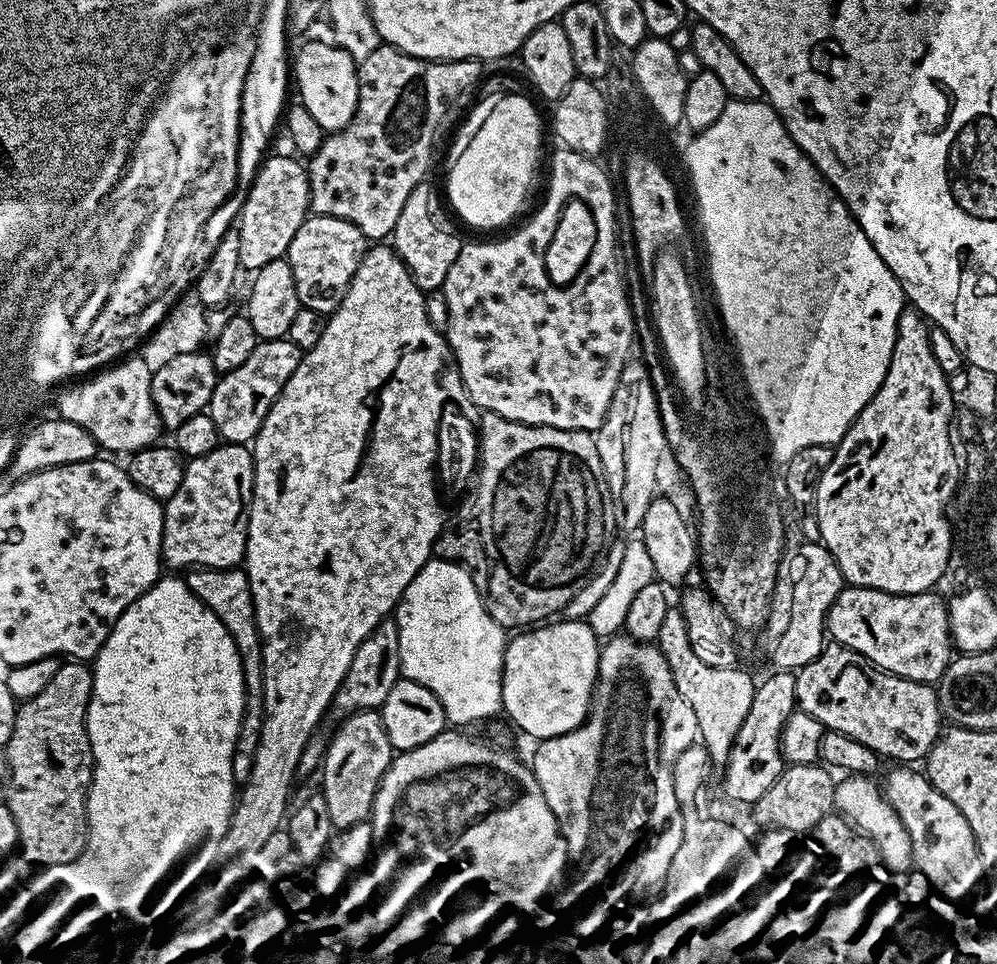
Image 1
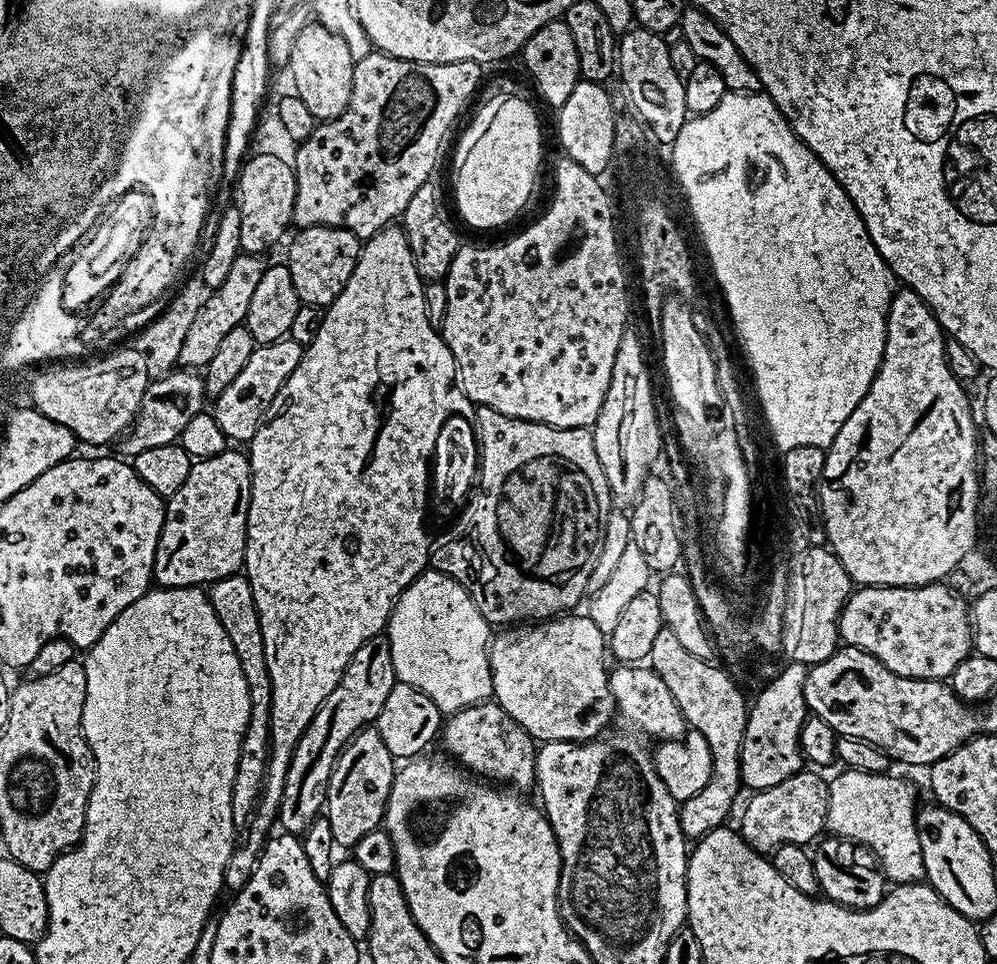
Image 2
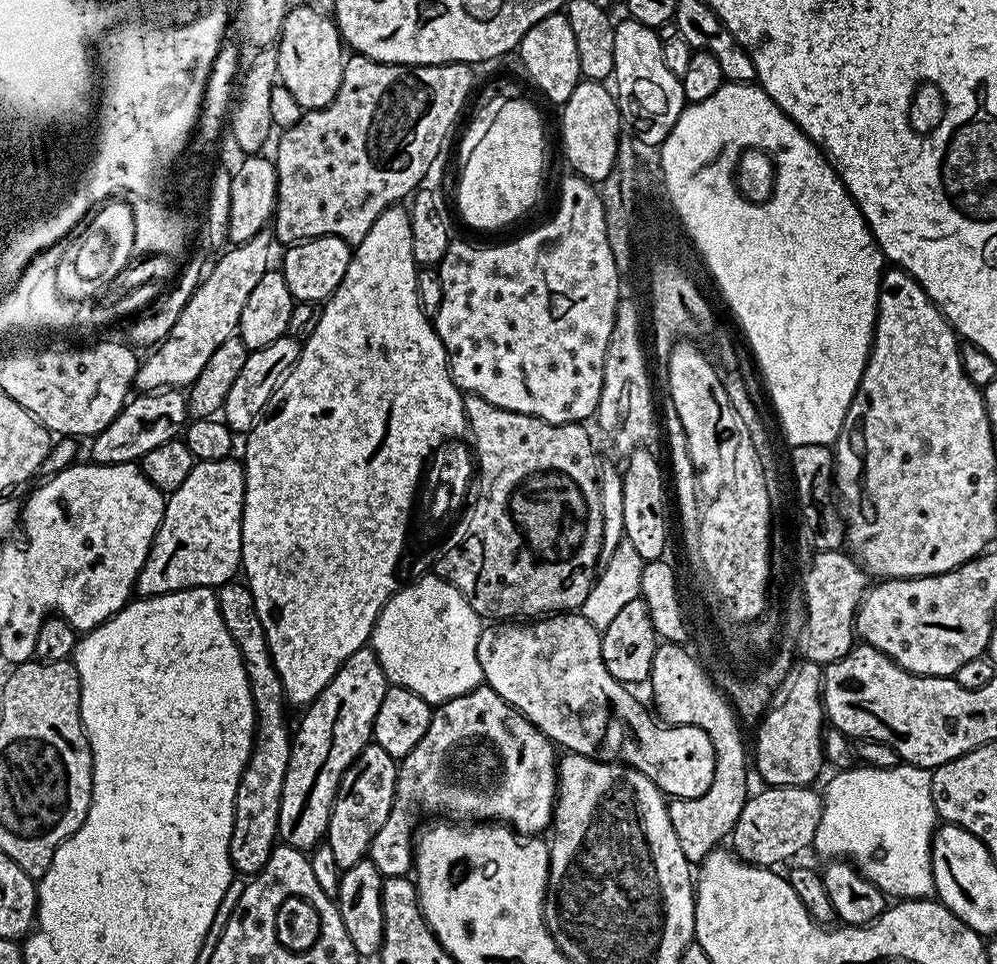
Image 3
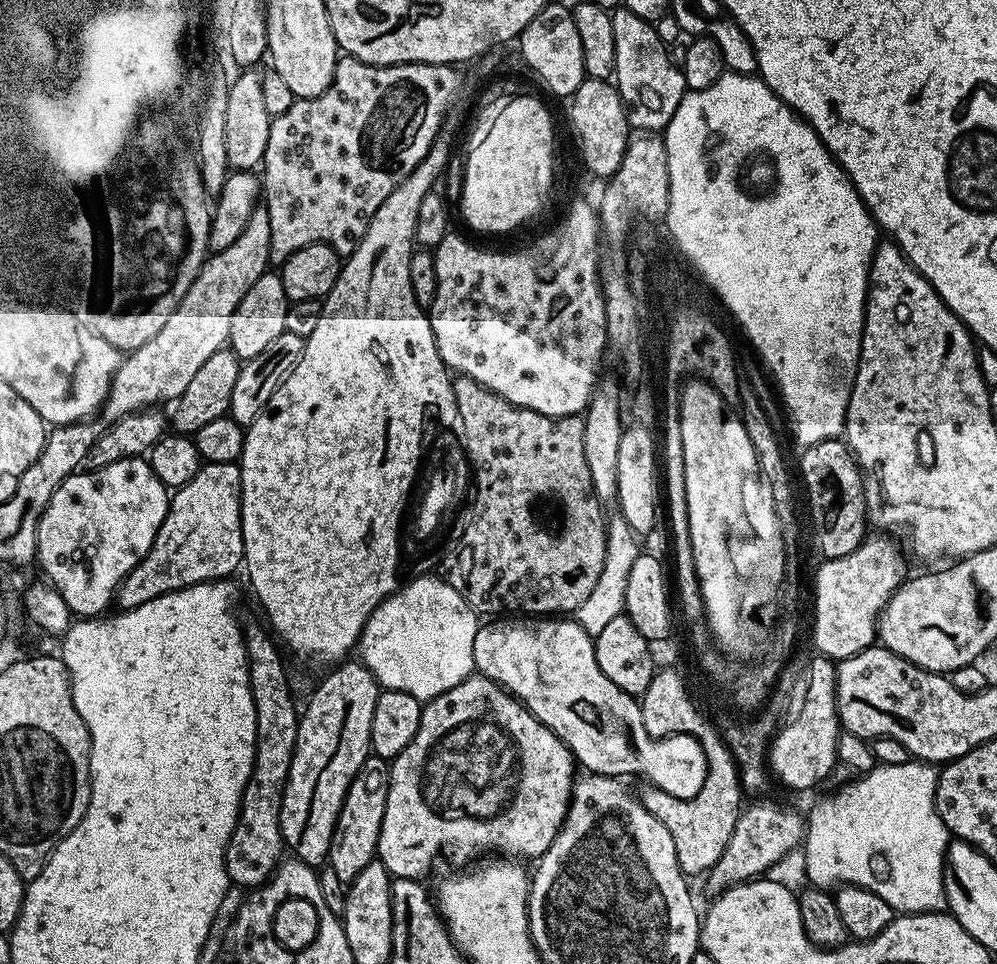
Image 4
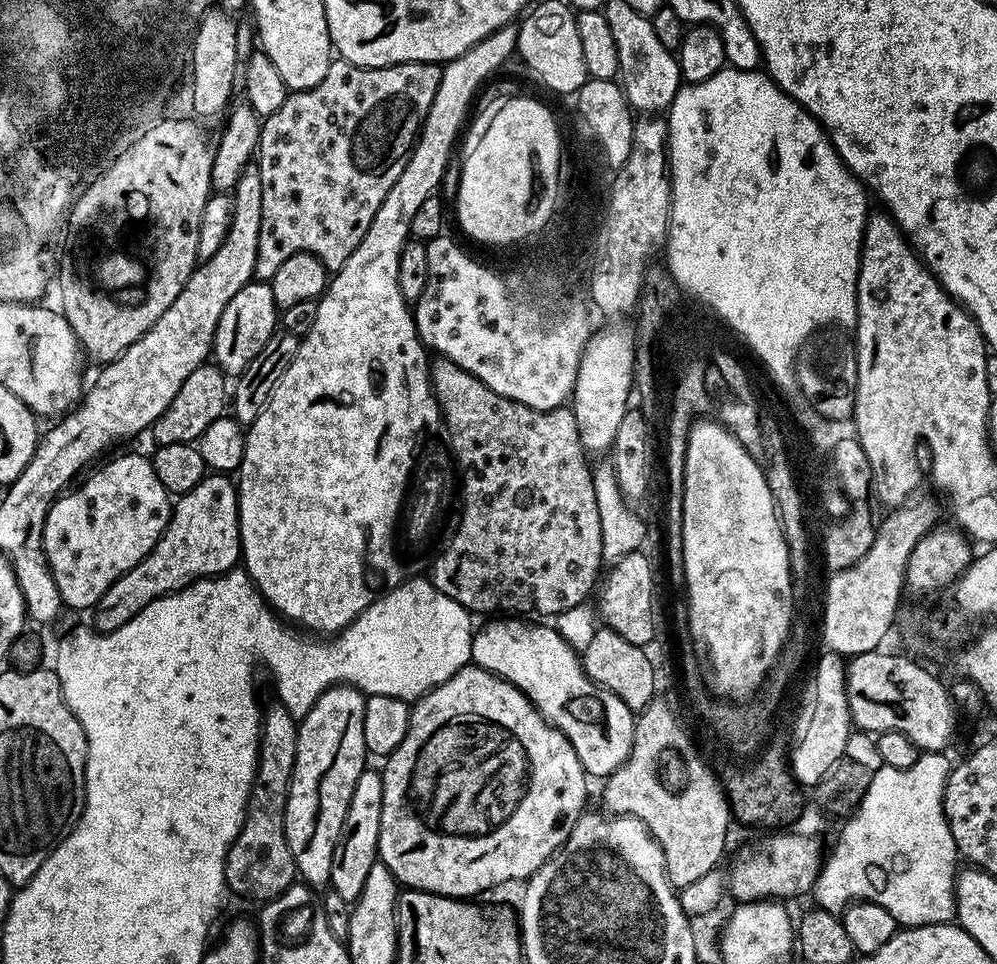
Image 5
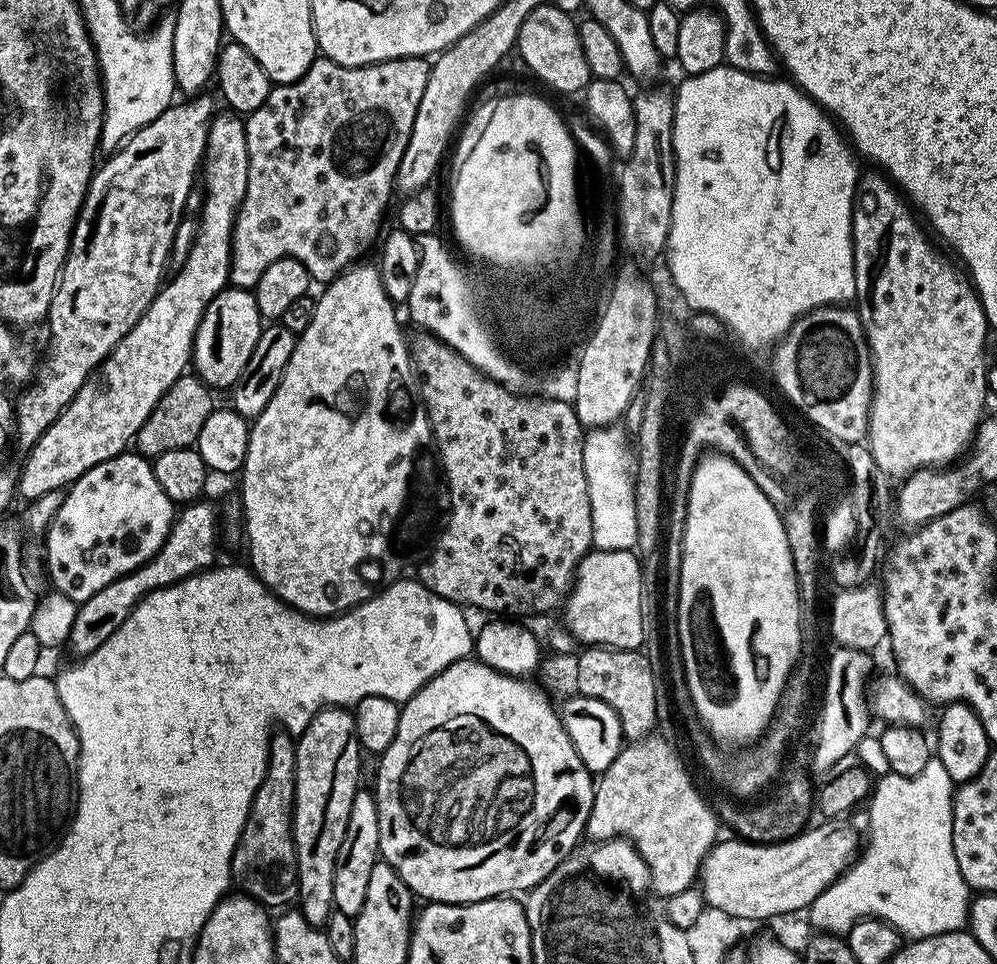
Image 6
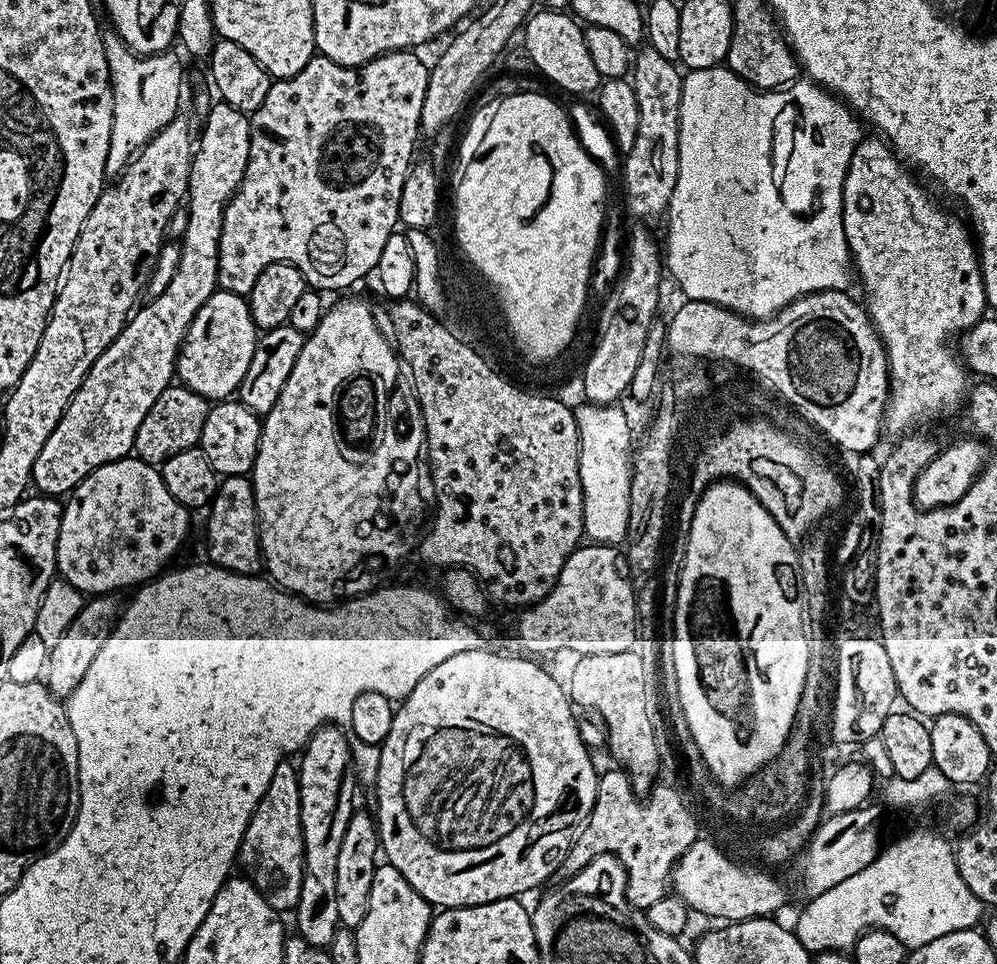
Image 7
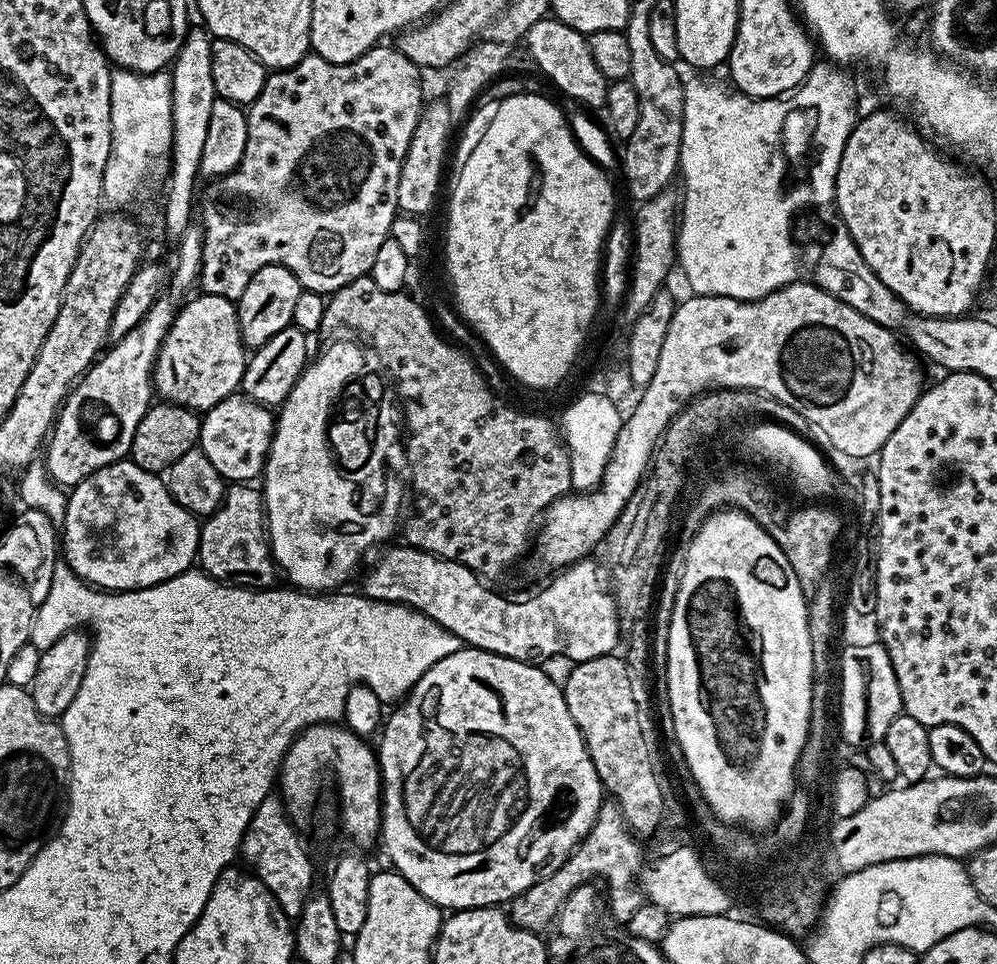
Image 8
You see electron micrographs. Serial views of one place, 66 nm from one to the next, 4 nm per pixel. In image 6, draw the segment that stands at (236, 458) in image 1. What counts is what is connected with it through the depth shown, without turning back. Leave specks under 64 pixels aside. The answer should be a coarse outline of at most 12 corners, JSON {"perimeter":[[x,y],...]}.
{"perimeter":[[218,508],[179,509],[166,542],[76,609],[90,655],[148,593],[217,563]]}

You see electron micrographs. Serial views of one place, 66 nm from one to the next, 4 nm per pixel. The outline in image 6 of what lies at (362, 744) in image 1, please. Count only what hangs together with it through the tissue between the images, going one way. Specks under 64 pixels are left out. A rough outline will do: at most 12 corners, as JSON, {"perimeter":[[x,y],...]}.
{"perimeter":[[357,790],[334,866],[333,909],[355,918],[381,859],[378,806]]}

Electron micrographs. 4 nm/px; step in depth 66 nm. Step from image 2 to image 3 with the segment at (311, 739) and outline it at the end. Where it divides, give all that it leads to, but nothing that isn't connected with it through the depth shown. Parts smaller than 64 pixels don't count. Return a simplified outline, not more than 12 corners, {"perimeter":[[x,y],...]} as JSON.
{"perimeter":[[346,658],[294,728],[278,836],[327,837],[340,779],[372,740],[389,678]]}

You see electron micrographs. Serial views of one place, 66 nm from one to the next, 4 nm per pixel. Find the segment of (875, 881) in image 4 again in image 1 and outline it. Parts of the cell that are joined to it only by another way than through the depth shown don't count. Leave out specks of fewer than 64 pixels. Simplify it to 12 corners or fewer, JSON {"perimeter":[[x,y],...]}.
{"perimeter":[[864,774],[836,785],[835,811],[874,841],[889,872],[914,864],[895,806]]}

